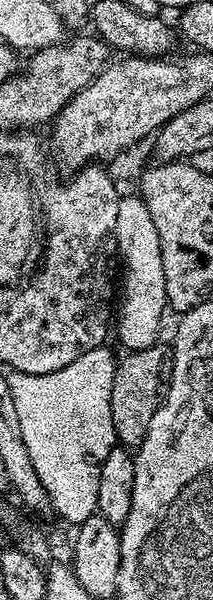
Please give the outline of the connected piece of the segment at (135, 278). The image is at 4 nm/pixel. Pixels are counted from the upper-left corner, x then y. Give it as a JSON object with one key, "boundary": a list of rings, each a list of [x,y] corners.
{"boundary":[[[140,195],[121,196],[119,214],[115,217],[117,250],[125,259],[125,289],[119,292],[119,311],[115,316],[115,336],[121,339],[122,349],[134,352],[158,343],[161,319],[167,313],[167,282],[163,278],[163,254],[159,250],[159,233]]]}

